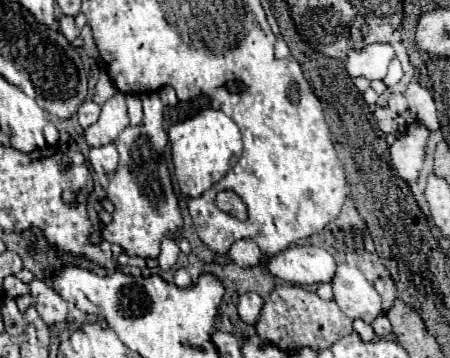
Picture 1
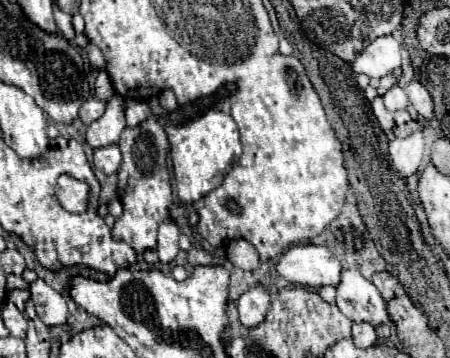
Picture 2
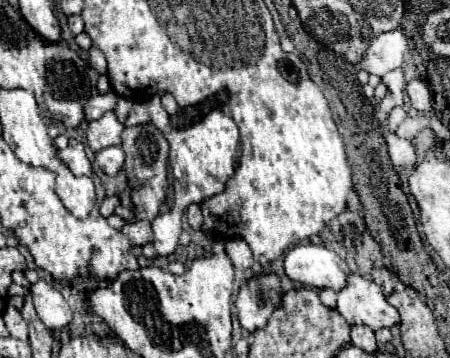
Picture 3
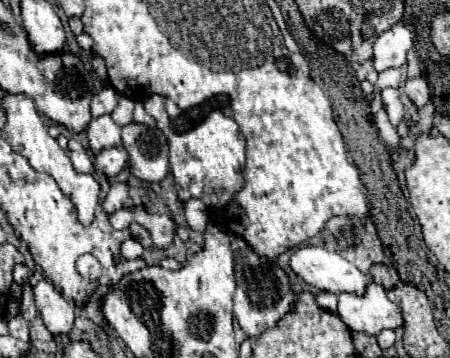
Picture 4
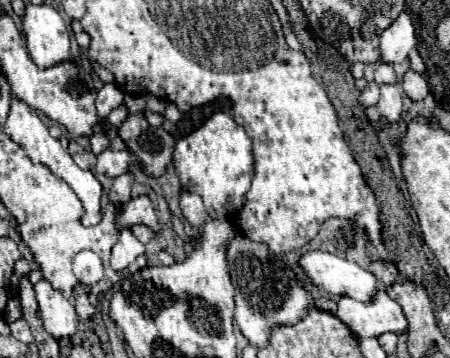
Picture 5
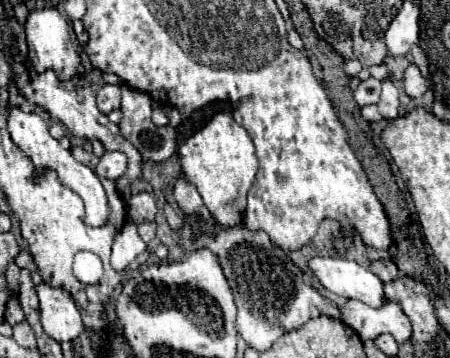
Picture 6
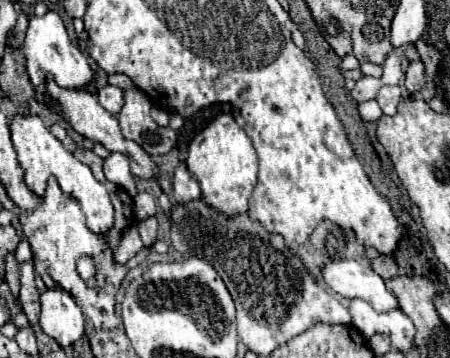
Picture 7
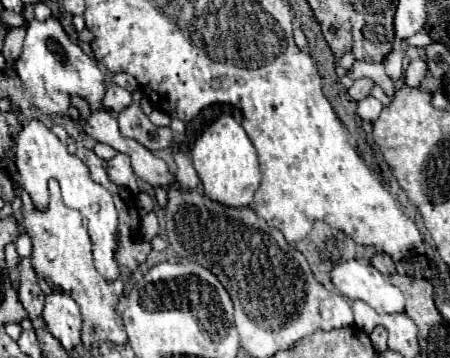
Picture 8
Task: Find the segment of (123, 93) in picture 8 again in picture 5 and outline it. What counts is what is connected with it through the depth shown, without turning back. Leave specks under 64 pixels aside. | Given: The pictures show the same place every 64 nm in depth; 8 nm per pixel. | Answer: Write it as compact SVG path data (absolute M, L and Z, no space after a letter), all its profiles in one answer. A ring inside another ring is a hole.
M104 84L104 88L96 96L96 112L98 116L108 116L114 108L124 102L124 94L116 84Z

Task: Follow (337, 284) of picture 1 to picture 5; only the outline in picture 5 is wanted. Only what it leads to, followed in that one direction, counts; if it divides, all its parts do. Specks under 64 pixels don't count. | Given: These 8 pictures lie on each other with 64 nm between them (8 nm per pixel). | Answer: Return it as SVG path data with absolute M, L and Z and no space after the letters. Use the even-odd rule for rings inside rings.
M376 290L370 302L360 302L350 296L340 296L336 316L360 338L380 336L384 332L406 332L406 316L400 304L384 292Z

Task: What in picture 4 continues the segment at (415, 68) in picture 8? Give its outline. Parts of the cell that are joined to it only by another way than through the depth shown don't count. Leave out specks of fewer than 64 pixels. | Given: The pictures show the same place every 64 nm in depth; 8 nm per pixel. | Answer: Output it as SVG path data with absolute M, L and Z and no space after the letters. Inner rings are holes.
M410 78L404 84L404 92L408 94L408 98L414 102L414 106L422 108L426 106L426 102L430 100L430 90L424 78Z

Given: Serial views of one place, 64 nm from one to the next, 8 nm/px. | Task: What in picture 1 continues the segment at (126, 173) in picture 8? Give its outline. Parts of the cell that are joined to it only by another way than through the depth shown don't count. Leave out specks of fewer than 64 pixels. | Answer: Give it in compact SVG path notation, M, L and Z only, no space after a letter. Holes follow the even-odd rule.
M106 144L100 148L90 148L90 164L98 174L112 174L118 166L118 152L114 144Z

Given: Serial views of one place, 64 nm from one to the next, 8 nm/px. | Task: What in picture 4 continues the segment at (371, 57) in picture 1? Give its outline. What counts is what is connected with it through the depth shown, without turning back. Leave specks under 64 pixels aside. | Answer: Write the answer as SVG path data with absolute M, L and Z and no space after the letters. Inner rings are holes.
M398 22L390 30L382 32L374 42L372 66L376 72L388 68L400 68L406 64L406 52L412 48L412 34L406 24Z

